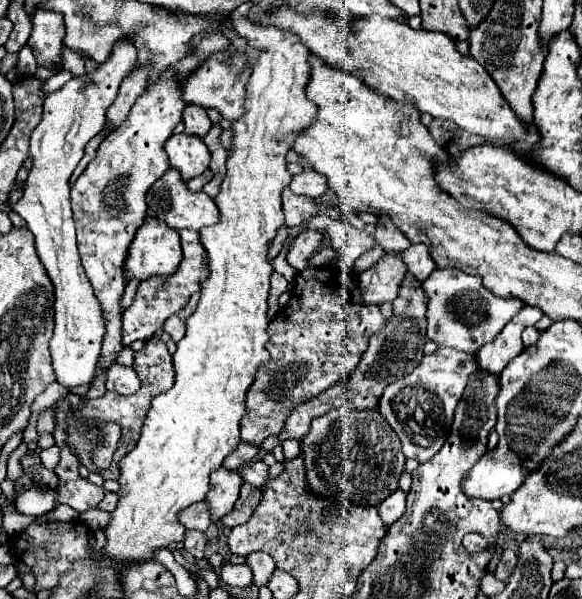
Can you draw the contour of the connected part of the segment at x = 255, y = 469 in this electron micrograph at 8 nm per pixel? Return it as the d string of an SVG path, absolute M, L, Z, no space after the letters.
M256 460L252 464L246 464L242 470L242 478L252 486L262 486L268 480L268 466L262 460Z

